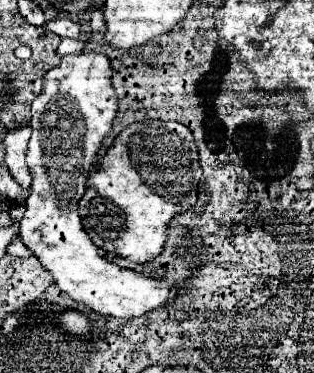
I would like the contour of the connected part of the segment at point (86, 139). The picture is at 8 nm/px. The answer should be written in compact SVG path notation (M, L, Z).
M82 51L64 55L60 65L50 69L44 79L42 93L32 103L32 137L28 143L26 163L32 175L32 193L26 201L26 213L20 221L20 239L22 243L40 259L40 263L58 279L64 293L68 293L76 305L86 305L92 311L110 317L142 317L152 309L164 307L180 295L180 285L164 283L162 277L152 277L144 273L136 273L132 269L122 269L116 263L106 261L98 255L98 247L90 243L88 233L82 227L78 215L78 201L86 189L86 179L90 169L94 167L94 157L102 145L102 139L112 129L112 119L118 109L118 99L112 87L112 65L104 53Z

